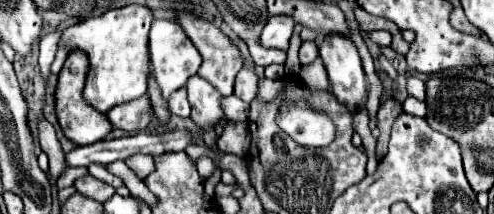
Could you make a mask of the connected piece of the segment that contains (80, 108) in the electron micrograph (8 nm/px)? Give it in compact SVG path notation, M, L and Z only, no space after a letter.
M71 52L59 72L57 90L55 90L55 112L57 112L57 120L59 120L63 134L77 146L85 146L85 144L93 144L97 140L103 140L113 128L111 122L107 122L105 114L93 110L83 100L85 78L87 78L87 56L83 52Z

